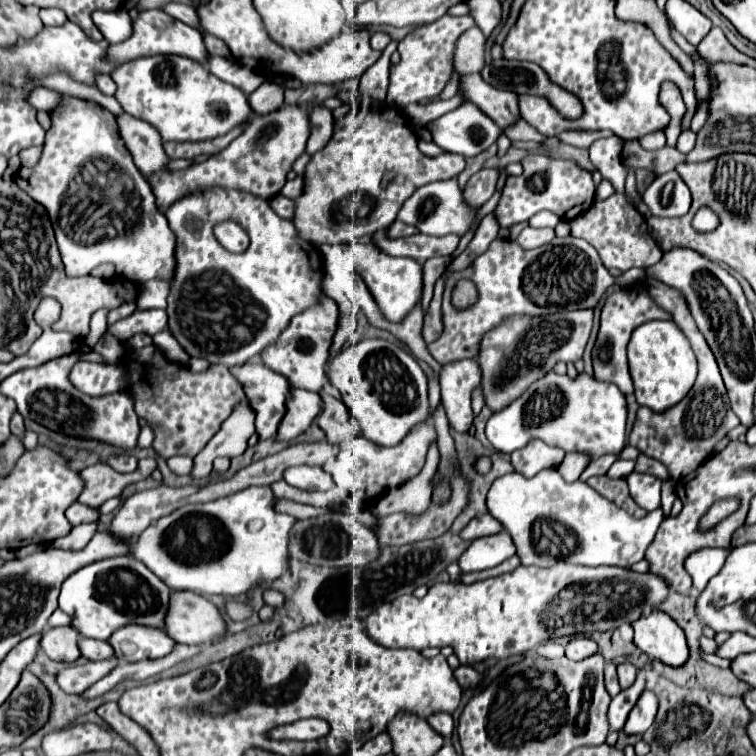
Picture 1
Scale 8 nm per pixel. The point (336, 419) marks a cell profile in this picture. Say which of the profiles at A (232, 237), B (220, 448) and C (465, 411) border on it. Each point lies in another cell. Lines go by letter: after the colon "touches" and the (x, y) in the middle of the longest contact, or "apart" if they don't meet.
A: apart
B: apart
C: apart

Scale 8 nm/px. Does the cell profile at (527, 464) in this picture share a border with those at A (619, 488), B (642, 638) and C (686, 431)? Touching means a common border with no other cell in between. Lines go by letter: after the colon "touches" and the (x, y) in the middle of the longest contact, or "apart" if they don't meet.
A: apart
B: apart
C: apart

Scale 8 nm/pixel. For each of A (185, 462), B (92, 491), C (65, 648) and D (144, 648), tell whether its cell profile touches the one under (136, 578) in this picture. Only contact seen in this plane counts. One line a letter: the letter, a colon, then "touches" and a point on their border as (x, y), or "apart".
A: apart
B: apart
C: touches (76, 629)
D: touches (135, 624)

